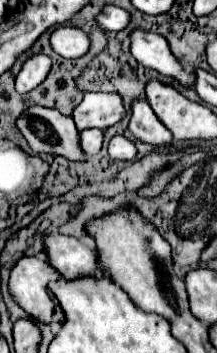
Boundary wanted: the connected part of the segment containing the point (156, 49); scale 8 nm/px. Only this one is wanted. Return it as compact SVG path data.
M141 28L131 32L131 54L143 66L157 70L163 76L177 78L185 86L193 86L193 74L181 66L181 62L171 54L169 44L163 36L145 32Z

